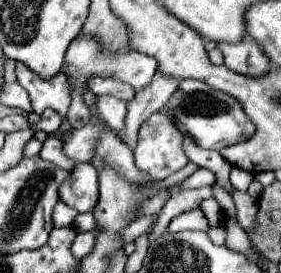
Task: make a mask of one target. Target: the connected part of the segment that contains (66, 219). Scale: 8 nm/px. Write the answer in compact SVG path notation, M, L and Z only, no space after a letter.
M58 203L54 207L54 227L60 227L60 225L70 225L74 219L76 219L76 211L72 207L68 207L66 203Z

